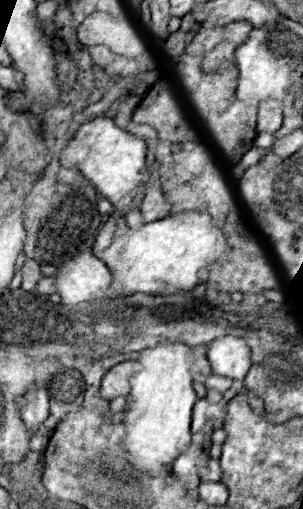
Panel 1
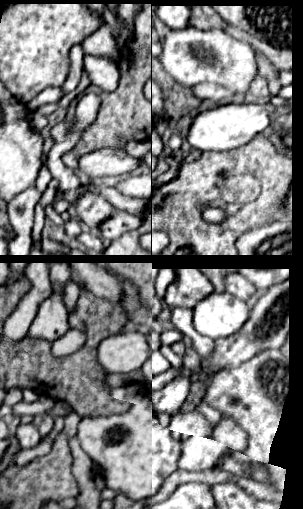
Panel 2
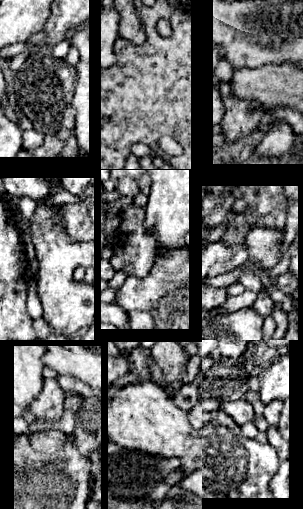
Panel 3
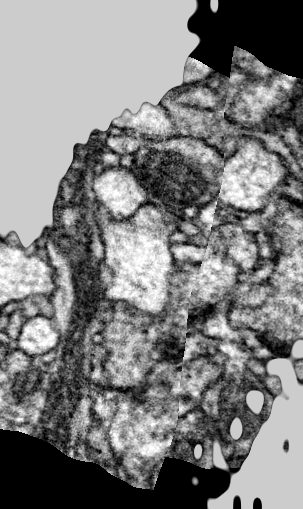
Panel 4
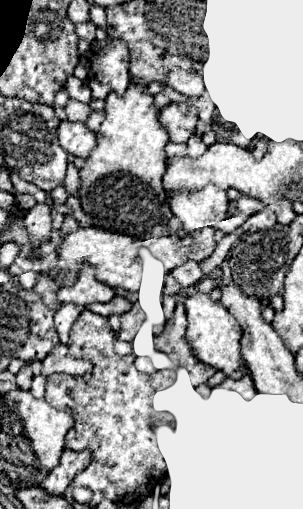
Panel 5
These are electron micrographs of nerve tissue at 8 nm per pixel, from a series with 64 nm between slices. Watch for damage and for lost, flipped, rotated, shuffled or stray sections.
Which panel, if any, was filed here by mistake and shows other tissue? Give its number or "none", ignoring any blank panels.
2

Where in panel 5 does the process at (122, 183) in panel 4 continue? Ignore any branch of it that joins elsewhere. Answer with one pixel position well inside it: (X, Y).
(201, 215)

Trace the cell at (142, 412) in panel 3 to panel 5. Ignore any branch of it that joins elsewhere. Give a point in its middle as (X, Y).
(125, 256)

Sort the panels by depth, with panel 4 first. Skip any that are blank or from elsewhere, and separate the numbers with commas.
4, 1, 3, 5

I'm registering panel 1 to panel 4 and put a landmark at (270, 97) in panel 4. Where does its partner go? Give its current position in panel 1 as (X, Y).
(19, 134)

